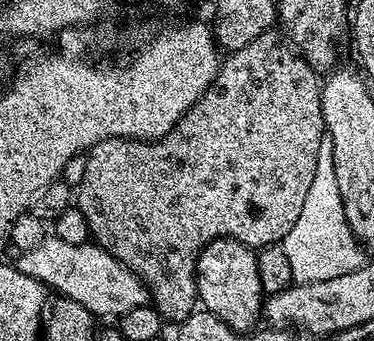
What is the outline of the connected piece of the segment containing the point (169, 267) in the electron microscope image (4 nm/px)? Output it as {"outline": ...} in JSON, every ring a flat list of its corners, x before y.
{"outline":[[269,32,262,36,254,36,250,44,231,51,221,61,220,70,216,73,212,86,185,112,182,120,178,120,178,124,174,124,174,128,166,132,166,136,157,138,155,142,111,138,94,144,88,151,86,176,82,176,82,184,75,191,75,205,82,212,82,216,86,216,91,241,106,252,110,252,118,261,126,264,130,272,134,272,143,280,144,287,150,295,151,305,156,307,161,318,169,323,179,324,197,309,196,258,215,238,233,238,253,248,275,246,283,243,286,232,290,232,290,228,298,224,298,216,302,213,302,204,306,201,310,180,314,180,314,167,318,165,318,148,326,136,320,103,321,85,317,71,313,70,312,65,300,57,291,45,284,43,279,33]]}

